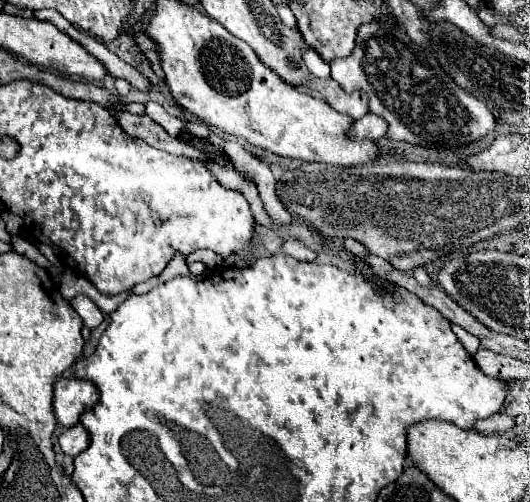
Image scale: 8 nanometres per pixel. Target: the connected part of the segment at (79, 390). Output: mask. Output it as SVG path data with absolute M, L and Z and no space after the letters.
M66 375L54 383L54 417L60 427L70 429L78 423L86 409L92 409L98 401L98 391L88 381L72 379Z

